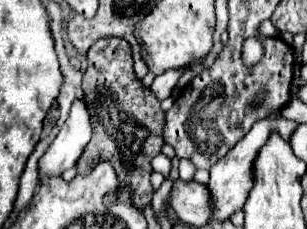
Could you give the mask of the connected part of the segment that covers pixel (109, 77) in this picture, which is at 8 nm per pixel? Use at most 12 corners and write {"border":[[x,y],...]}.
{"border":[[101,38],[87,52],[83,94],[89,174],[107,160],[151,204],[151,160],[165,112],[135,78],[131,48]]}

